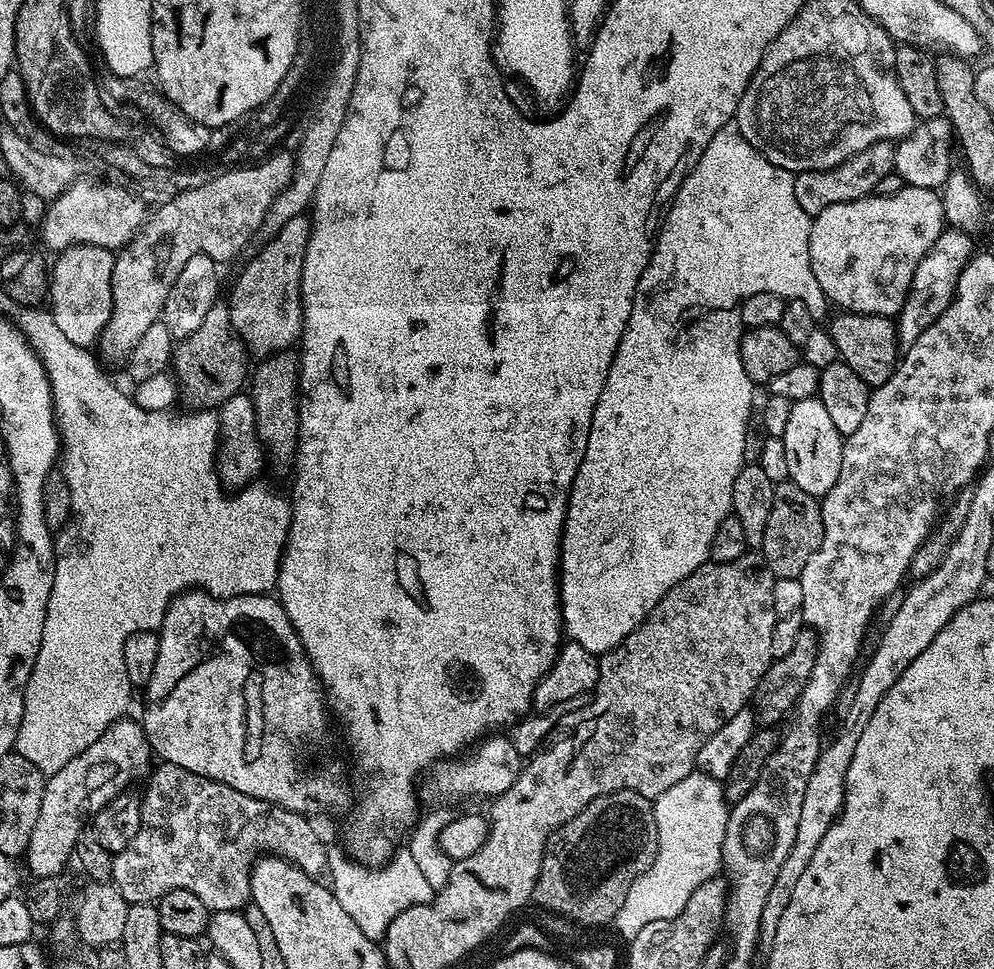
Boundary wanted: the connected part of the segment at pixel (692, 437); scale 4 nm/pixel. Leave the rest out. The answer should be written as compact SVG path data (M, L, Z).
M729 126L729 127L727 127L727 128L720 128L720 129L719 129L719 130L718 130L718 134L714 134L714 138L710 138L710 142L709 142L709 143L708 143L708 145L707 145L707 146L706 146L706 150L705 150L705 151L704 151L704 153L703 153L703 154L702 154L702 158L698 158L698 162L697 162L697 163L696 163L696 164L695 164L695 165L694 165L694 167L692 167L692 169L691 169L691 170L689 170L689 171L688 171L688 177L686 177L686 179L684 179L684 180L683 180L683 182L681 182L681 184L680 184L680 188L679 188L679 190L677 190L677 191L676 191L676 195L675 195L675 196L673 196L673 197L672 197L672 199L671 199L671 201L670 201L670 207L669 207L669 208L668 208L668 209L667 209L667 212L668 212L668 211L669 211L669 212L668 212L668 217L666 217L666 216L667 216L667 212L666 212L666 215L665 215L665 216L664 216L664 217L663 217L663 220L664 220L664 219L665 219L665 220L664 220L664 225L662 225L662 226L661 226L661 228L660 228L660 232L659 232L659 228L658 228L658 234L659 234L659 237L657 237L657 238L656 238L656 239L655 239L655 242L654 242L654 247L653 247L653 249L652 249L652 256L651 256L651 257L650 257L650 259L649 259L649 260L648 260L648 265L647 265L647 266L646 266L646 270L645 270L645 271L644 271L644 273L643 273L643 274L641 274L641 276L640 276L640 281L639 281L639 282L638 282L638 286L637 286L637 287L636 287L636 293L635 293L635 294L634 294L634 298L633 298L633 299L632 299L632 313L631 313L631 314L630 314L630 318L629 318L629 319L628 319L628 325L627 325L627 326L626 326L626 330L625 330L625 331L624 331L624 333L623 333L623 334L622 334L622 338L621 338L621 339L620 339L620 345L619 345L619 346L618 346L618 350L617 350L617 351L616 351L616 353L615 353L615 354L614 354L614 358L613 358L613 359L612 359L612 365L611 365L611 366L610 366L610 370L609 370L609 371L608 371L608 377L607 377L607 378L606 378L606 386L602 386L602 394L601 394L601 395L600 395L600 397L599 397L599 398L598 398L598 406L594 406L594 418L593 418L593 419L592 419L592 425L591 425L591 426L590 426L590 438L589 438L589 439L588 439L588 445L587 445L587 446L586 446L586 454L585 454L585 455L584 455L584 460L583 460L583 461L582 461L582 463L580 463L580 469L579 469L579 470L578 470L578 474L577 474L577 475L576 475L576 481L574 481L574 482L573 482L573 484L572 484L572 493L571 493L571 494L569 494L569 495L568 495L568 513L567 513L567 514L566 514L566 518L565 518L565 519L564 519L564 535L563 535L563 536L561 536L561 538L560 538L560 570L559 570L559 573L558 573L558 575L559 575L559 577L560 577L560 614L561 614L561 616L563 616L563 618L564 618L564 632L565 632L565 633L566 633L566 636L567 636L567 639L568 639L568 640L569 640L569 641L571 641L571 643L573 643L573 644L577 644L577 645L578 645L578 646L586 646L586 650L590 650L590 651L591 651L591 652L594 652L594 653L597 653L597 654L603 654L603 653L605 653L605 652L609 652L609 650L611 650L611 649L612 649L612 648L617 648L617 647L618 647L618 646L619 646L619 644L621 644L621 643L622 643L622 642L623 642L623 640L624 640L624 639L625 639L625 638L626 638L626 637L627 637L627 636L628 636L628 633L629 633L629 632L631 632L631 631L632 631L632 629L633 629L633 627L634 627L634 626L635 626L635 625L637 625L637 624L639 624L639 623L640 623L640 621L641 621L641 619L642 619L642 618L643 618L643 617L645 617L645 616L648 616L648 615L649 615L649 614L650 614L650 610L654 610L654 606L658 606L658 602L659 602L659 601L660 601L660 599L661 599L661 598L662 598L662 597L664 597L664 595L665 595L665 594L666 594L666 590L670 590L670 589L671 589L671 588L673 588L673 587L674 587L674 586L678 586L678 582L682 582L682 578L686 578L686 577L687 577L687 576L689 576L689 575L690 575L690 574L694 574L694 570L698 570L698 566L702 566L702 565L703 565L703 564L706 564L706 563L709 563L709 558L708 558L708 555L709 555L709 554L710 554L710 542L711 542L711 541L712 541L712 539L714 539L714 530L718 530L718 522L722 522L722 518L726 518L726 517L727 517L727 516L729 516L729 515L730 515L730 513L731 513L731 510L732 510L732 495L733 495L733 494L734 494L734 478L738 478L738 470L739 470L739 469L740 469L740 468L743 468L743 467L744 467L744 465L745 465L745 462L744 462L744 447L745 447L745 446L746 446L746 426L747 426L747 425L748 425L748 421L749 421L749 420L751 420L751 419L753 419L753 416L754 416L754 408L753 408L753 412L752 412L752 388L754 388L754 382L753 382L753 381L752 381L752 380L751 380L751 378L749 378L749 377L748 377L748 375L747 375L747 374L746 374L746 370L745 370L745 369L744 369L744 367L743 367L743 366L742 366L742 358L741 358L741 357L740 357L740 338L741 338L741 335L742 335L742 332L741 332L741 329L740 329L740 327L741 327L741 323L740 323L740 304L741 304L741 303L742 303L742 301L743 301L743 300L745 300L745 299L746 299L746 298L750 298L750 294L762 294L762 293L763 293L763 292L769 292L769 293L770 293L770 294L778 294L778 295L779 295L779 296L783 296L783 297L785 297L785 298L795 298L795 299L798 299L798 300L801 300L801 302L803 302L803 303L804 303L804 305L806 305L806 310L810 310L810 314L811 314L811 315L812 315L812 316L815 316L815 317L817 317L817 318L823 318L823 316L824 316L824 315L826 315L826 316L825 316L825 317L827 317L827 316L828 316L828 315L829 315L829 312L828 312L828 308L829 308L829 309L830 309L830 301L829 301L829 298L828 298L828 296L827 296L827 294L826 294L826 293L825 293L825 292L824 292L824 291L823 291L823 290L822 290L822 286L818 286L818 278L814 278L814 270L813 270L813 269L812 269L812 263L811 263L811 262L810 262L810 250L809 250L809 249L808 249L808 247L809 247L809 246L810 246L810 230L811 230L811 229L812 229L812 222L813 222L813 217L811 217L811 216L809 216L809 214L808 214L808 212L807 212L807 211L806 211L806 210L802 210L802 206L798 206L798 198L794 198L794 182L795 182L795 181L796 181L796 177L795 177L795 175L793 175L793 173L790 173L790 172L787 172L787 171L786 171L786 169L785 169L785 168L779 168L779 167L778 167L778 166L774 166L774 165L773 165L773 164L771 164L771 162L769 162L769 160L767 160L767 159L766 159L766 157L764 157L764 156L763 156L763 155L762 155L762 153L760 153L760 152L759 152L759 151L758 151L758 150L754 150L754 146L750 146L750 142L746 142L746 138L742 138L742 134L741 134L741 133L740 133L740 129L739 129L739 128L737 128L737 127L735 127L735 126Z

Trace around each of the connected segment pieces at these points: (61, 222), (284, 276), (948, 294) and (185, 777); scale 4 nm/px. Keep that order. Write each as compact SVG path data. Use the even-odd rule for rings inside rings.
M79 178L47 205L38 232L52 254L59 254L75 244L93 244L119 250L129 244L146 221L144 204L128 188L107 184L104 180Z
M307 215L287 220L274 235L263 241L265 244L261 246L260 253L241 270L232 293L226 297L232 329L253 357L263 358L291 349L302 335L302 262L311 229L312 222Z
M945 230L918 262L912 284L908 288L908 297L894 320L896 342L901 349L906 350L914 342L918 342L918 334L931 326L955 298L956 284L960 281L962 270L974 255L972 240L968 236L971 235L962 230Z
M163 762L157 763L155 767L151 769L146 783L148 783L148 789L142 792L140 802L142 806L142 826L138 826L138 834L134 834L134 842L130 842L130 846L126 846L126 850L115 853L112 858L111 883L116 885L116 889L122 894L122 898L126 898L126 902L129 906L134 904L151 904L159 900L160 896L166 894L168 891L181 889L190 890L195 897L199 897L199 901L204 902L205 906L208 907L209 913L213 914L218 911L239 912L252 899L252 865L261 854L278 855L283 860L288 860L294 866L301 868L308 876L320 878L329 871L329 845L327 843L324 844L323 838L316 833L316 828L312 825L315 823L300 812L291 812L285 808L280 808L276 804L259 800L250 794L242 794L242 790L234 790L234 786L226 786L222 782L211 780L202 774L194 774L182 766L174 766L173 764L165 764Z

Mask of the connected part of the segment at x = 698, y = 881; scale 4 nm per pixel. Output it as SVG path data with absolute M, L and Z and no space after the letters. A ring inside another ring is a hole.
M703 770L691 772L682 782L677 782L675 786L670 786L661 796L654 800L654 818L656 819L656 829L658 830L658 850L656 857L645 872L636 877L636 881L630 886L630 894L626 894L626 902L622 910L618 910L614 921L614 928L617 928L625 941L632 941L642 930L642 926L650 926L650 922L662 922L682 914L682 906L690 902L690 894L702 886L711 876L717 875L721 871L722 842L726 838L726 822L730 805L724 798L724 786L721 781L714 779Z

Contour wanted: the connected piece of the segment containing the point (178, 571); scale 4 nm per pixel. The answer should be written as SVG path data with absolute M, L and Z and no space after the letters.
M21 307L20 312L14 317L14 323L21 332L24 333L24 337L28 339L28 345L33 348L36 352L36 357L42 362L42 366L46 370L48 375L48 381L52 387L52 404L56 407L56 426L60 430L60 438L62 441L62 471L64 473L64 481L66 486L70 488L70 502L72 503L72 518L68 521L68 525L60 529L59 532L55 533L54 543L56 546L56 569L54 570L54 590L50 590L50 602L48 603L48 609L46 610L46 626L42 630L42 646L38 650L38 658L34 662L34 670L30 674L28 684L24 687L28 692L28 702L26 702L26 716L24 716L24 726L22 726L22 734L20 734L20 748L22 752L32 758L34 762L38 762L42 768L46 770L53 770L57 773L58 770L62 770L62 767L66 766L67 762L74 757L77 757L82 750L86 750L86 746L91 746L92 743L98 742L98 738L102 738L102 734L107 730L115 720L125 719L126 713L124 712L128 708L128 703L132 700L132 680L128 677L128 664L124 661L124 647L128 644L128 639L131 636L136 636L139 632L152 632L155 633L162 626L164 621L164 615L168 609L168 603L172 601L174 596L179 596L180 593L186 592L192 589L203 590L209 592L211 596L225 597L225 596L258 596L261 594L268 594L273 591L276 587L276 579L280 573L280 561L284 558L284 544L288 540L288 531L290 530L290 522L292 521L292 505L289 497L284 496L280 492L275 492L268 484L260 484L261 482L253 482L246 488L241 488L235 494L229 494L222 487L222 481L220 478L219 471L216 467L216 449L220 442L220 417L215 411L212 410L184 410L181 416L172 416L171 411L159 412L158 410L142 410L142 406L138 406L135 399L131 395L128 396L111 380L110 377L104 376L104 372L100 369L99 364L96 362L97 357L93 355L89 349L83 348L82 346L74 346L74 342L70 342L70 338L66 338L66 334L62 334L62 329L58 327L58 322L54 322L51 311L48 310L37 310L36 308Z

